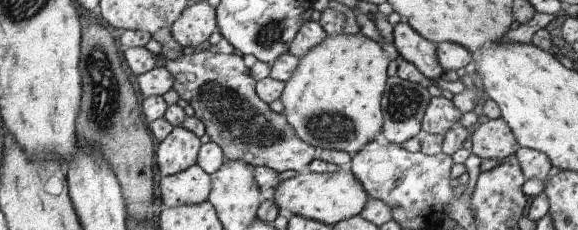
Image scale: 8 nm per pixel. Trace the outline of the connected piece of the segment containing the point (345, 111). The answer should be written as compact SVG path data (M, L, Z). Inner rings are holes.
M363 34L327 35L324 41L299 58L299 65L284 83L284 90L279 98L284 105L283 115L298 138L314 148L339 150L354 155L382 132L381 98L393 65L380 45Z

